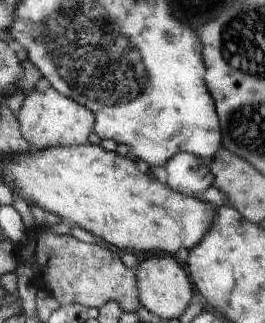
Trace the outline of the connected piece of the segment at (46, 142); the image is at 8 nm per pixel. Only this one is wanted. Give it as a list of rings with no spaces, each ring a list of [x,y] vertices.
[[[52,87],[44,92],[33,90],[28,92],[27,98],[19,110],[17,120],[20,122],[20,130],[24,139],[27,139],[32,150],[47,150],[65,146],[79,146],[87,144],[89,134],[94,132],[93,126],[96,116],[87,107],[66,98]]]

